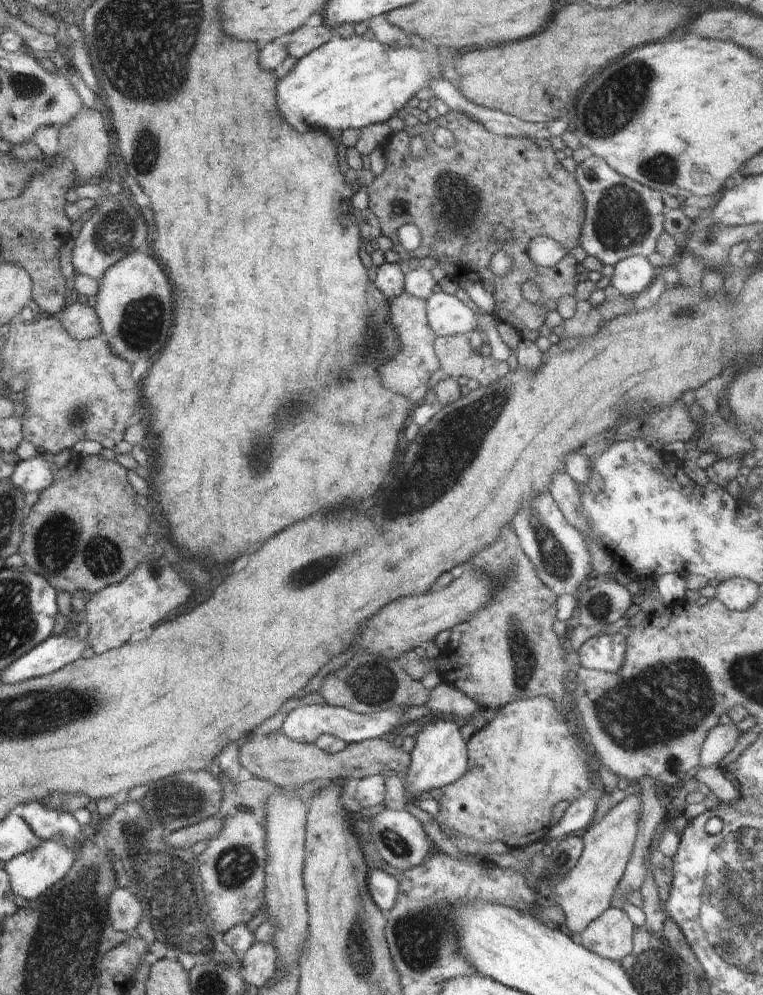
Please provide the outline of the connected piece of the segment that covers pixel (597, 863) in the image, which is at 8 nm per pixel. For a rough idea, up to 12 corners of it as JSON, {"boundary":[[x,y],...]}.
{"boundary":[[640,795],[581,833],[584,850],[551,887],[570,937],[610,900],[634,852]]}

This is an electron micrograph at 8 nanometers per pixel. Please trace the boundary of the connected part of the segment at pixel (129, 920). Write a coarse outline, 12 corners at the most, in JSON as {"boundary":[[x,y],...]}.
{"boundary":[[116,886],[108,896],[108,918],[130,933],[143,917],[131,886]]}

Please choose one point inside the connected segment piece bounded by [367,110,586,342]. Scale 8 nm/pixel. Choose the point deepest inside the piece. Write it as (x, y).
(529, 190)

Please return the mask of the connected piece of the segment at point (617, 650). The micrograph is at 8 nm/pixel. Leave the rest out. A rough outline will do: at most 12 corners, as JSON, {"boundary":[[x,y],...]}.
{"boundary":[[622,631],[592,637],[582,667],[618,674],[626,660]]}

